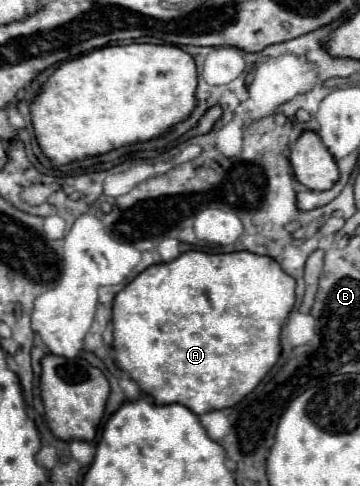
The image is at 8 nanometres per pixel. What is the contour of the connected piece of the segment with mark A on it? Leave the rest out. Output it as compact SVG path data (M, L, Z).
M186 251L178 259L170 263L160 263L152 265L146 271L142 271L134 281L130 281L114 299L114 351L116 351L116 363L120 369L128 371L128 375L140 385L142 393L148 393L154 397L158 405L170 405L170 403L180 403L188 409L192 409L196 415L204 415L208 411L224 409L224 407L234 407L238 401L242 401L254 387L264 379L264 375L274 367L280 355L280 331L282 325L288 317L288 313L294 307L296 295L294 295L296 281L282 271L282 267L264 255L256 255L250 251L240 251L240 253L204 253L204 251Z

